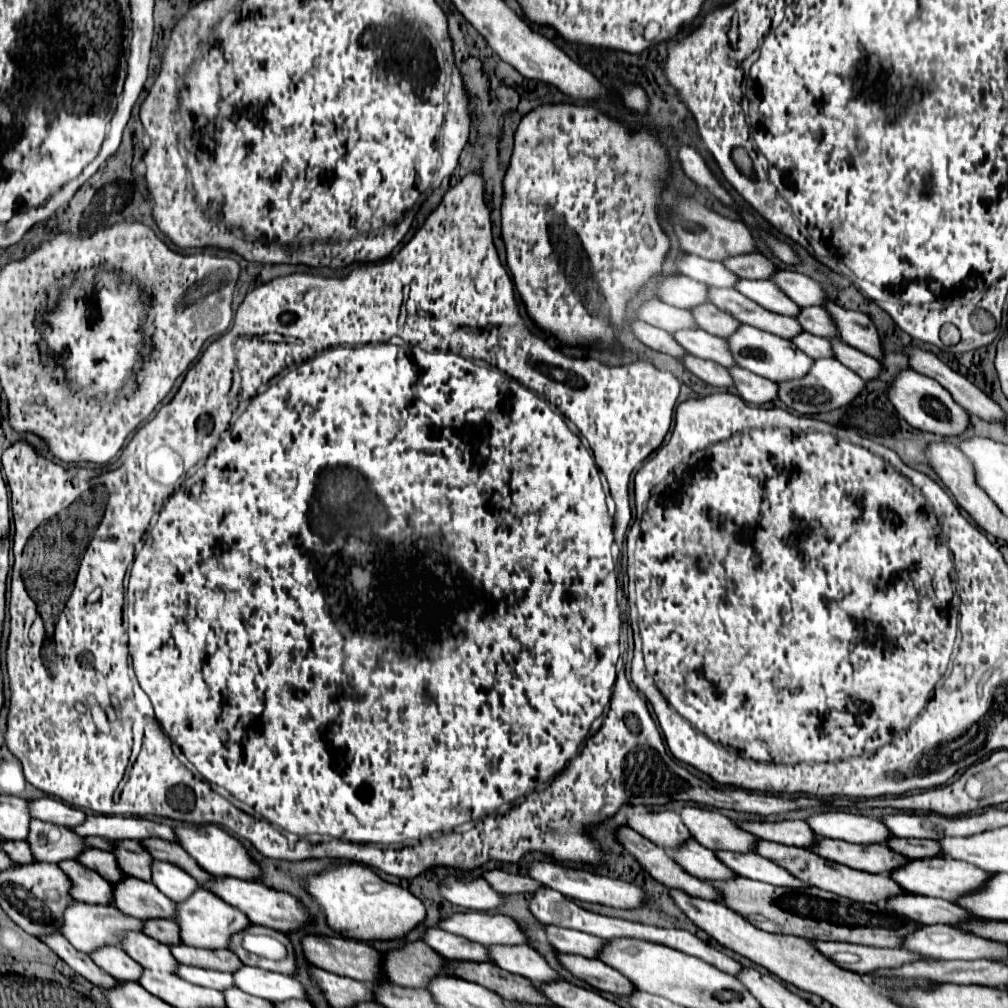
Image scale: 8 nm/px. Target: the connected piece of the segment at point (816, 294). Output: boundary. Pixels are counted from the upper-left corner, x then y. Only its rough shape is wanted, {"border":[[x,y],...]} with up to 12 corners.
{"border":[[779,270],[771,278],[799,306],[819,306],[827,290],[813,278]]}

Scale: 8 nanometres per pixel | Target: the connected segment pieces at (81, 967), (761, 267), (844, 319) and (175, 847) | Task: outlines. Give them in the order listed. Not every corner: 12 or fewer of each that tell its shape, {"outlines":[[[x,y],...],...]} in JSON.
{"outlines":[[[61,934],[45,940],[75,972],[111,990],[117,980],[75,950]],[[763,254],[733,256],[723,264],[747,280],[767,280],[777,266]],[[827,302],[843,342],[883,360],[879,332],[867,314]],[[159,838],[143,840],[155,860],[171,862],[199,884],[205,872],[179,844]]]}

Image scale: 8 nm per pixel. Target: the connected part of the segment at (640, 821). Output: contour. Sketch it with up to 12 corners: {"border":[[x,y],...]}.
{"border":[[669,810],[631,814],[629,826],[665,850],[693,838]]}

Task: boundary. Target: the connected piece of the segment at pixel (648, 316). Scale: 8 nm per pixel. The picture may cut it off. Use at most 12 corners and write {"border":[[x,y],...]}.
{"border":[[649,300],[639,320],[669,334],[697,328],[689,310]]}

